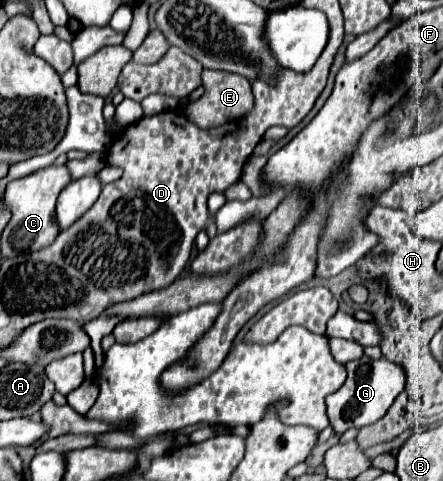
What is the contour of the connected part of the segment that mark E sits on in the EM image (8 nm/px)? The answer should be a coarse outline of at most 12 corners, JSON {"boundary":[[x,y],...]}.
{"boundary":[[204,70],[200,100],[186,118],[200,128],[252,110],[250,82]]}

